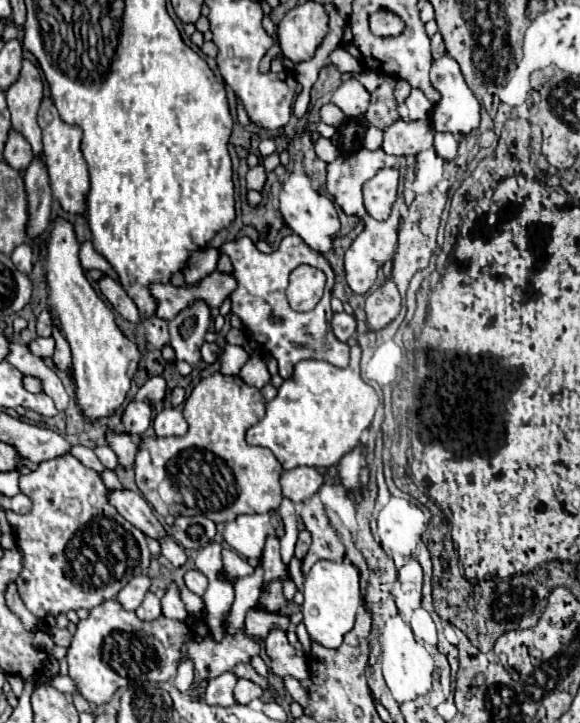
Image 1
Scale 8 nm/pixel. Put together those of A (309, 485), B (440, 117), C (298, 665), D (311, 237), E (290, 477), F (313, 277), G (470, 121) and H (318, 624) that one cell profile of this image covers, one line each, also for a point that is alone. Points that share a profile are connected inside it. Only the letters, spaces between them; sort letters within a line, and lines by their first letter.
A E
B G
C
D
F
H

